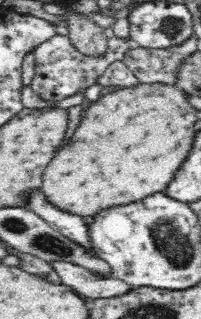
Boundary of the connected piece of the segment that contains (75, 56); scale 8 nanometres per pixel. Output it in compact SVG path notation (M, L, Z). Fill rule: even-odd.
M54 35L50 40L44 41L35 52L34 76L30 87L41 99L59 102L66 97L71 97L79 92L84 93L90 85L95 85L97 79L111 63L122 61L129 50L137 47L135 41L128 37L112 37L109 40L109 53L107 57L85 57L83 53L70 42L68 36Z

